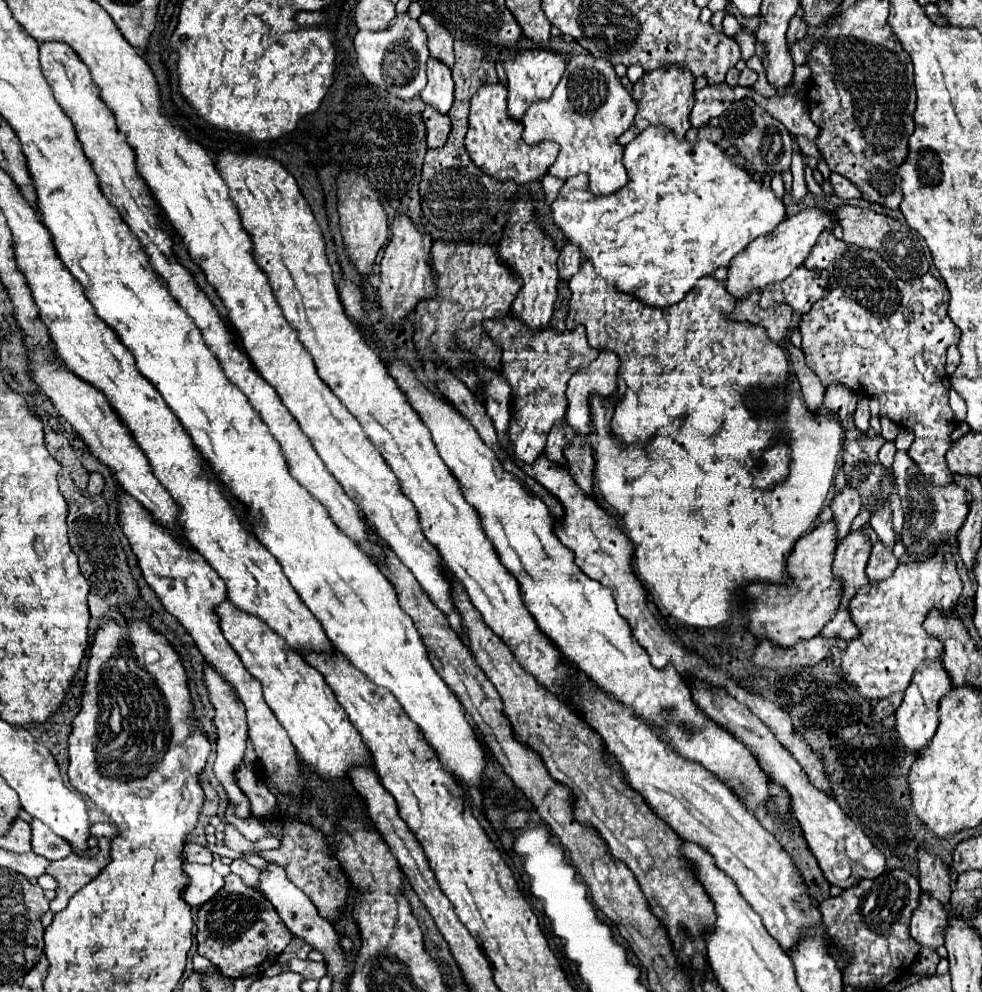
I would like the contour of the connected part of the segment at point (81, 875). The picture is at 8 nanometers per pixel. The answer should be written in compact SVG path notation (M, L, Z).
M68 856L68 858L62 858L62 860L50 862L48 874L58 880L56 900L50 902L50 910L60 912L62 908L66 908L70 896L76 894L90 880L94 880L96 874L106 866L106 862L108 860L100 860L98 856L94 856L94 858Z

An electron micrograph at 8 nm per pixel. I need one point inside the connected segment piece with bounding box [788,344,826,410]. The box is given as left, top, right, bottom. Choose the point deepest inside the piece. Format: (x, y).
(812, 390)

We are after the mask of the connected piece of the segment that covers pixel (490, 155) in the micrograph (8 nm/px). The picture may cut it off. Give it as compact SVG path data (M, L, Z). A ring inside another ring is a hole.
M484 84L470 100L470 126L466 134L466 150L474 164L494 176L496 180L514 180L518 186L542 178L558 154L558 144L552 140L538 142L538 144L526 144L522 140L522 124L518 120L510 120L506 110L506 86L496 84Z

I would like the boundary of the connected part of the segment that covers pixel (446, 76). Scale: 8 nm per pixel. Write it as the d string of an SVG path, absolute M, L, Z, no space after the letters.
M428 58L428 84L420 92L422 100L430 106L434 106L438 112L446 114L452 108L454 100L454 82L452 72L446 68L446 64L438 62L438 58Z

